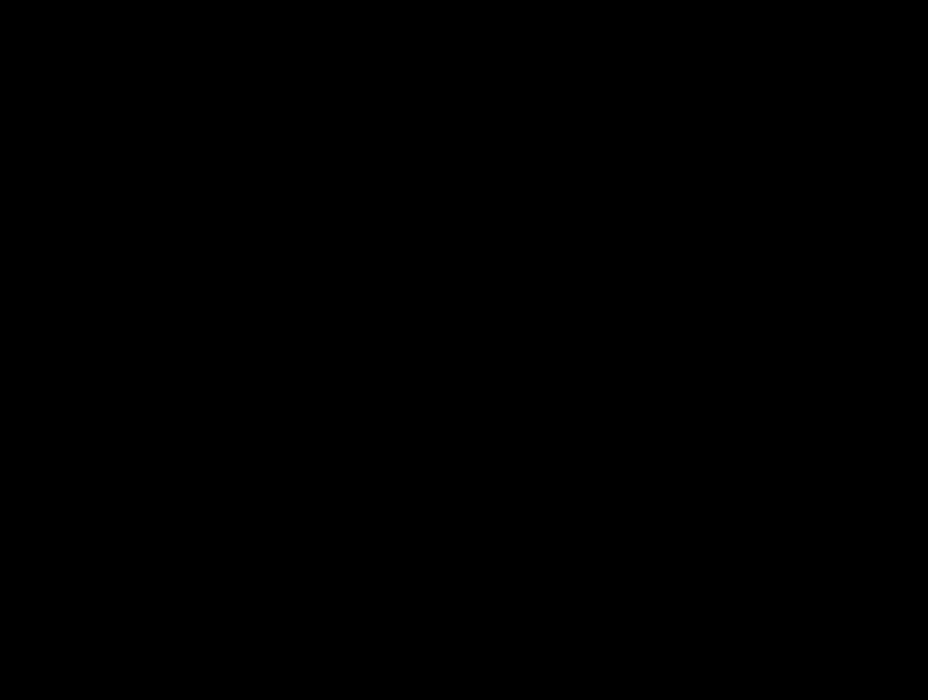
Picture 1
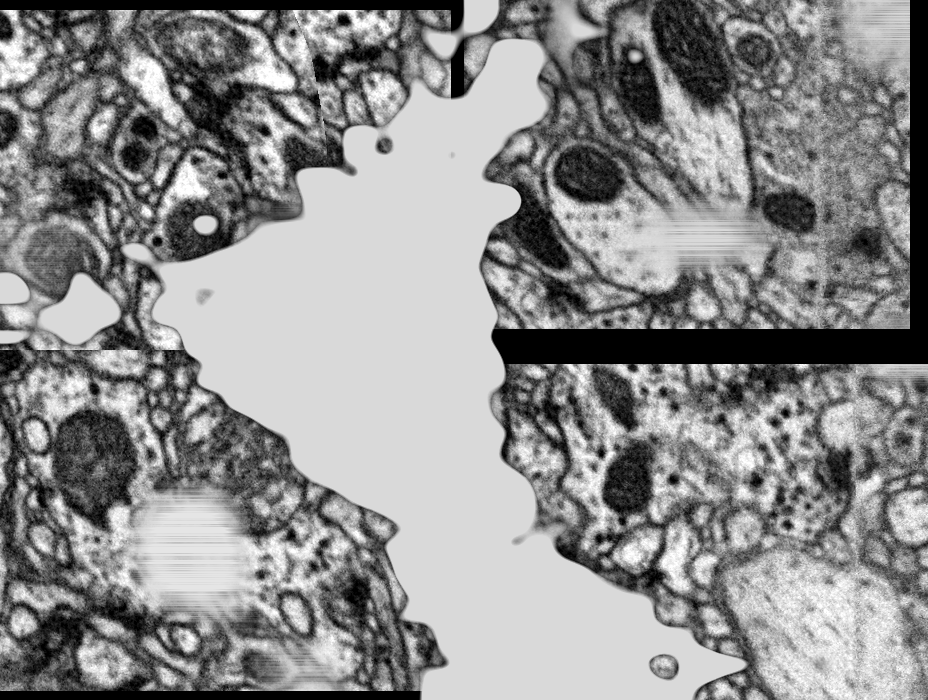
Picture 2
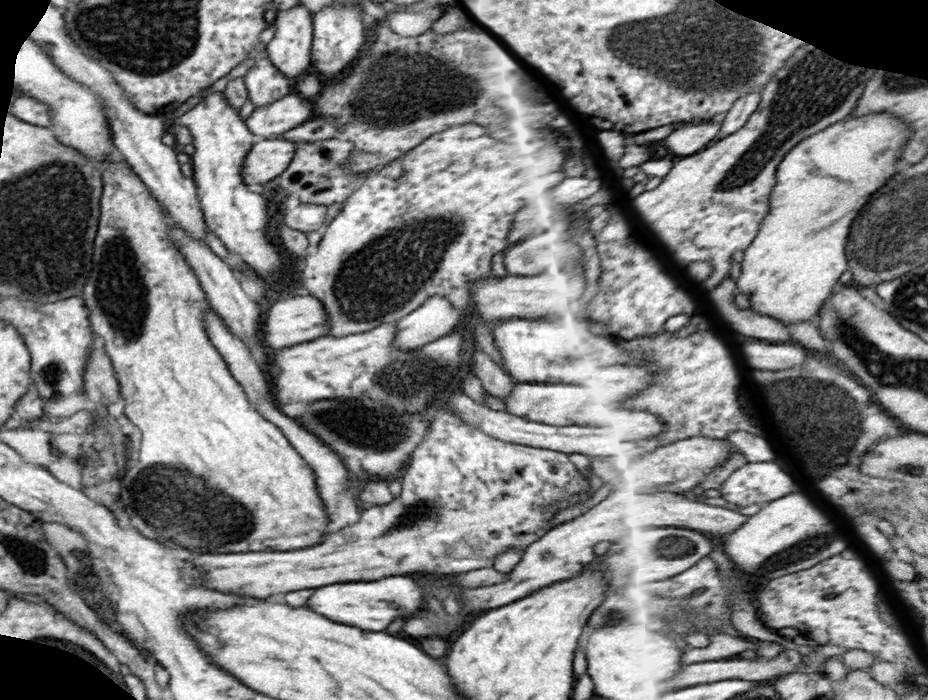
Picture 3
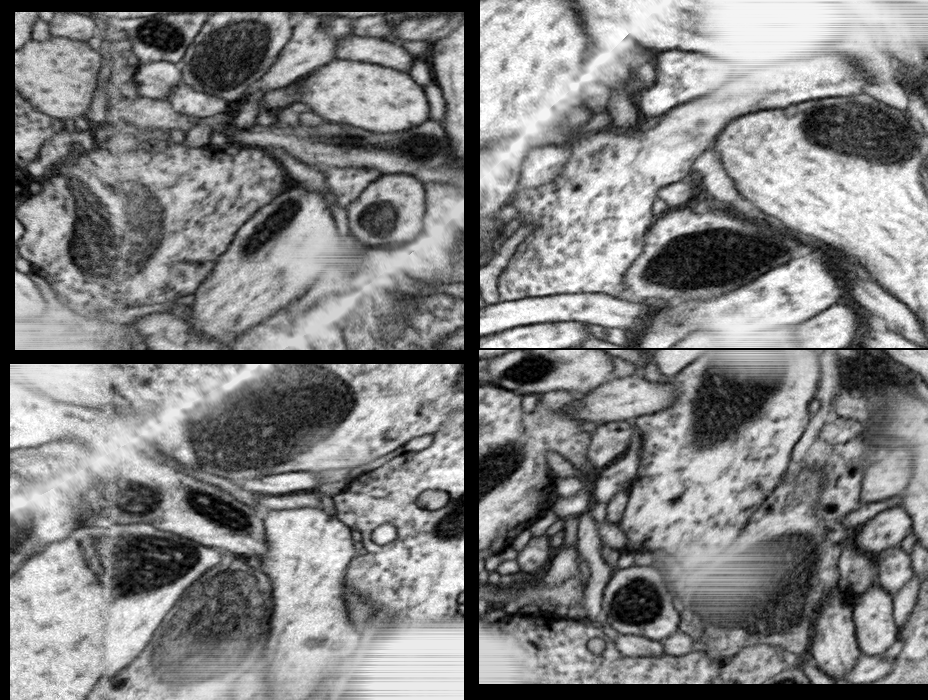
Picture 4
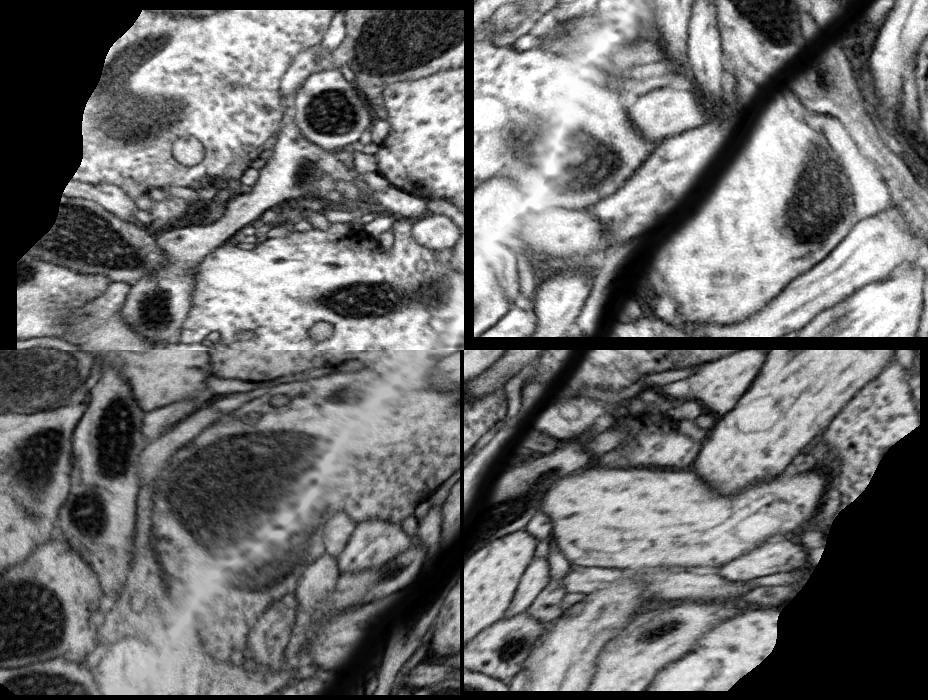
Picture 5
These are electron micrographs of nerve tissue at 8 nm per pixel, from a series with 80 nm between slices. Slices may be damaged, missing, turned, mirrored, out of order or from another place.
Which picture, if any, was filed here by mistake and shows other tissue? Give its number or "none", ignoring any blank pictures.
2

